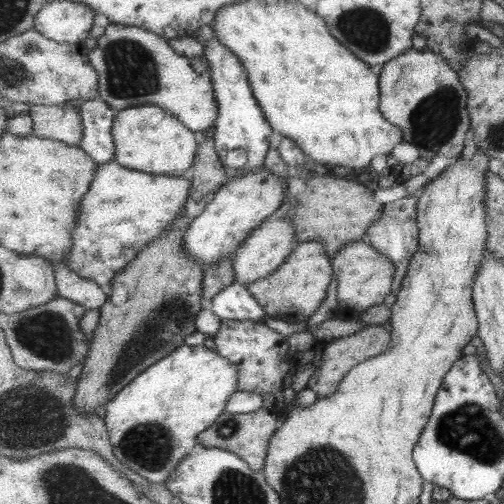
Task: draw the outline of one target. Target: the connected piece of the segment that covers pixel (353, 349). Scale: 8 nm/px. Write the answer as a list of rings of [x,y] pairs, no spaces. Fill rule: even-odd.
[[[381,325],[363,327],[359,332],[351,336],[338,338],[333,342],[327,343],[323,350],[319,350],[319,354],[317,354],[317,362],[315,362],[317,372],[313,373],[307,387],[314,390],[318,394],[318,398],[331,397],[337,392],[338,386],[353,368],[356,368],[362,362],[383,354],[391,343],[392,333],[387,332]]]

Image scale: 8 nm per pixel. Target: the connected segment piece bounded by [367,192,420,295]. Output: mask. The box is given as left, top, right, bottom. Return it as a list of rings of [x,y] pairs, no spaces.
[[[419,192],[411,197],[389,203],[385,206],[385,213],[381,219],[375,221],[368,231],[368,241],[379,252],[389,256],[396,266],[396,278],[393,281],[392,294],[397,295],[403,287],[403,281],[408,276],[414,255],[420,248],[420,228],[418,224],[417,204],[419,204]]]

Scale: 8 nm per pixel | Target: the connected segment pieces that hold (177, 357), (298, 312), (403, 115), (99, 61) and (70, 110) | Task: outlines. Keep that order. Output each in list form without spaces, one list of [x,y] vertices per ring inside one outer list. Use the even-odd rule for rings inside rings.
[[[203,344],[179,346],[173,354],[144,370],[129,387],[117,393],[117,397],[106,406],[106,424],[114,446],[115,456],[137,474],[153,483],[169,480],[171,472],[199,444],[200,434],[209,430],[221,414],[227,410],[227,403],[238,390],[237,368],[225,356]]]
[[[305,242],[299,244],[285,264],[268,278],[255,280],[246,286],[265,310],[266,316],[291,323],[302,319],[308,320],[319,310],[327,299],[327,290],[333,280],[334,269],[331,258],[327,256],[323,244]]]
[[[411,48],[385,63],[380,75],[380,109],[385,119],[403,130],[403,140],[419,148],[423,159],[439,156],[459,159],[465,134],[472,128],[469,114],[469,93],[441,53]]]
[[[114,23],[105,30],[88,56],[100,76],[100,96],[117,112],[157,105],[171,112],[193,132],[203,132],[216,126],[219,104],[213,70],[205,56],[181,56],[167,39],[149,29]]]
[[[79,102],[32,105],[29,113],[34,120],[34,134],[79,147],[83,138],[83,119],[79,107]]]

